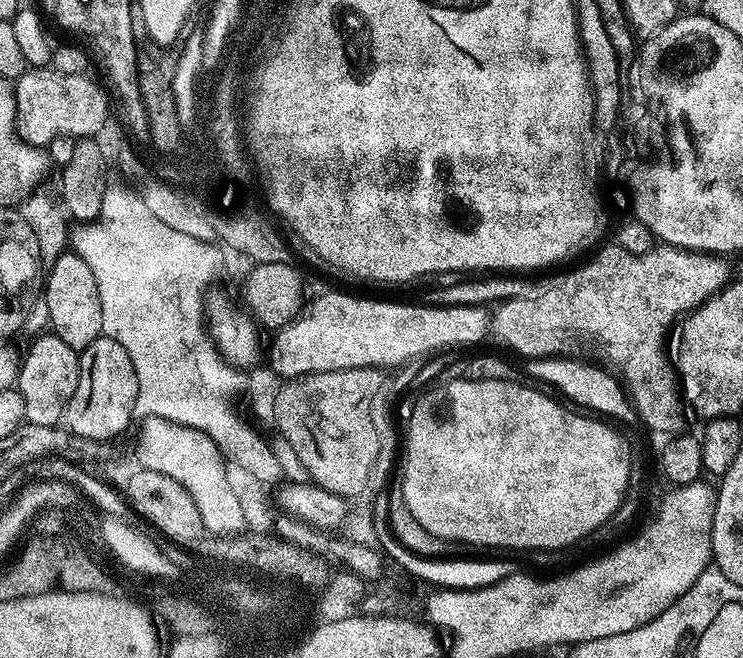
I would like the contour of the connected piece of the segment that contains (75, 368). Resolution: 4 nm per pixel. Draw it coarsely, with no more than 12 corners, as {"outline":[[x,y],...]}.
{"outline":[[55,334],[20,361],[29,424],[56,428],[78,386],[79,355]]}

